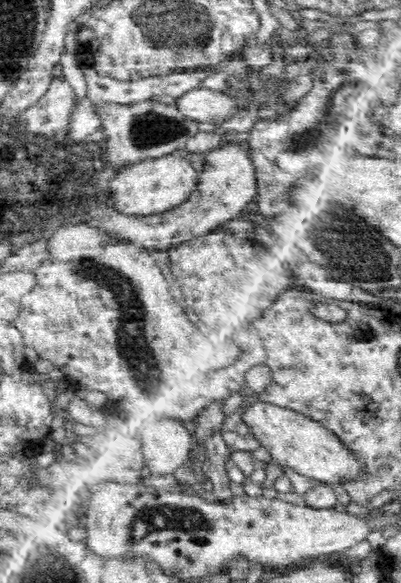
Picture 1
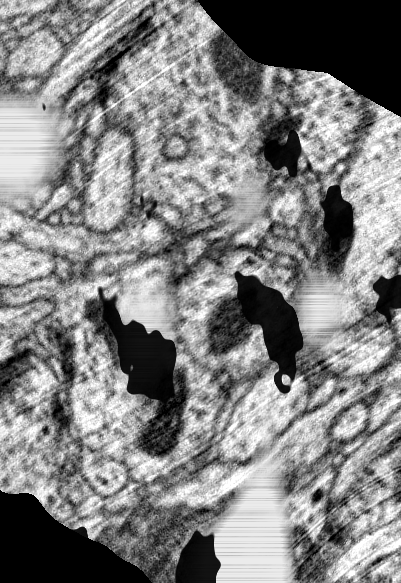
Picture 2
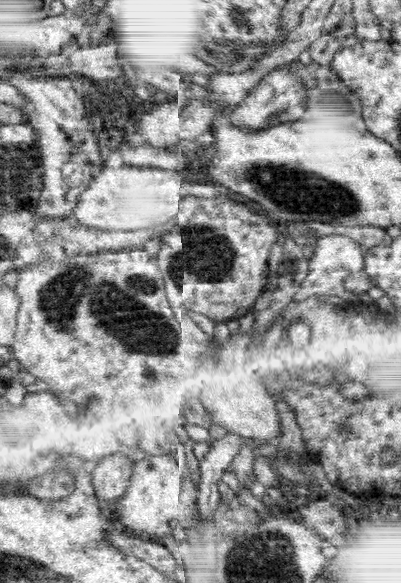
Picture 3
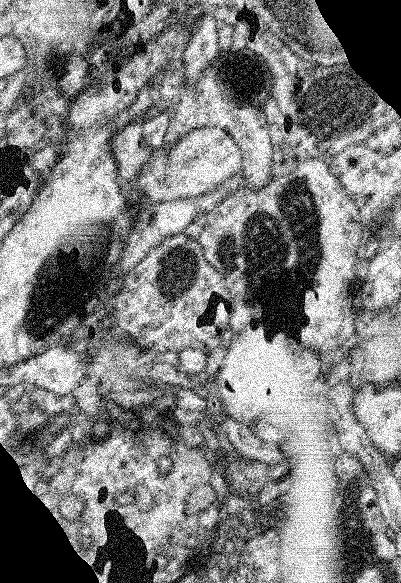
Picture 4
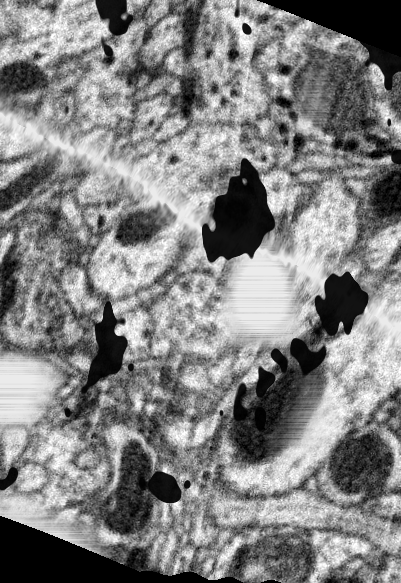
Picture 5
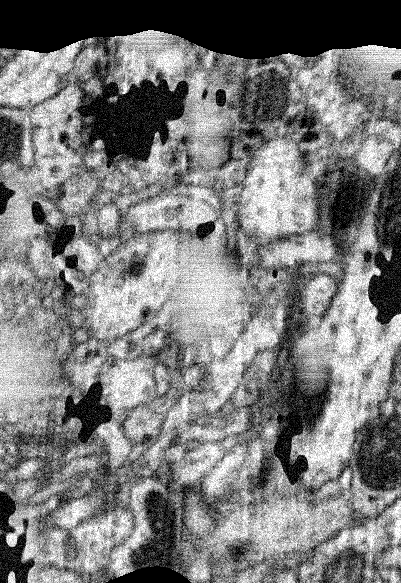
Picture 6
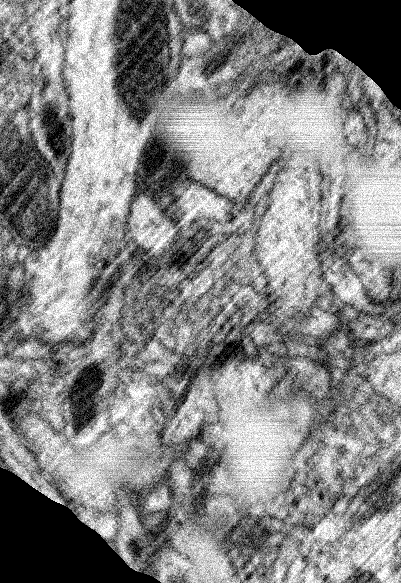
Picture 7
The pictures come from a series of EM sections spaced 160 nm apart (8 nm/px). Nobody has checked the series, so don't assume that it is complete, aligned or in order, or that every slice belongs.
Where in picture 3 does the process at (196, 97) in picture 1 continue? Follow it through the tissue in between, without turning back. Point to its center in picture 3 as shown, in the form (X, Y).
(165, 128)

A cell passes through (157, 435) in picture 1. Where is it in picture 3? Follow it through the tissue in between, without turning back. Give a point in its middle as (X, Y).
(153, 506)

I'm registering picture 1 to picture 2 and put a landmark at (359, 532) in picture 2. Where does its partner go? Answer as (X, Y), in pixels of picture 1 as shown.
(101, 29)

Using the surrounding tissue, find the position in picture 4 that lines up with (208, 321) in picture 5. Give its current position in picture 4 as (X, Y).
(188, 297)

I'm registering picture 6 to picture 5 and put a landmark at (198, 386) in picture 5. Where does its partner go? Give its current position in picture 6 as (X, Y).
(215, 402)

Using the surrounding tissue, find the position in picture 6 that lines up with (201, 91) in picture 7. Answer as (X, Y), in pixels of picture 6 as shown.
(352, 158)

